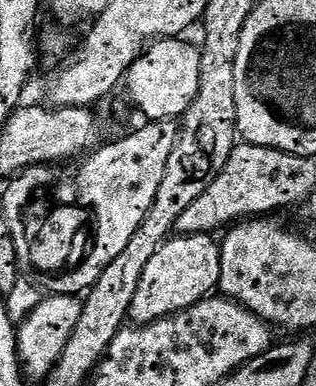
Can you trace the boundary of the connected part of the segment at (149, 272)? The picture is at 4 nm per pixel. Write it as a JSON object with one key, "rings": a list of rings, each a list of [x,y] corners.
{"rings":[[[212,234],[177,235],[166,239],[155,257],[147,261],[143,277],[139,277],[139,289],[135,289],[129,319],[134,324],[144,325],[191,309],[191,305],[210,298],[218,290],[220,272],[221,245]]]}

